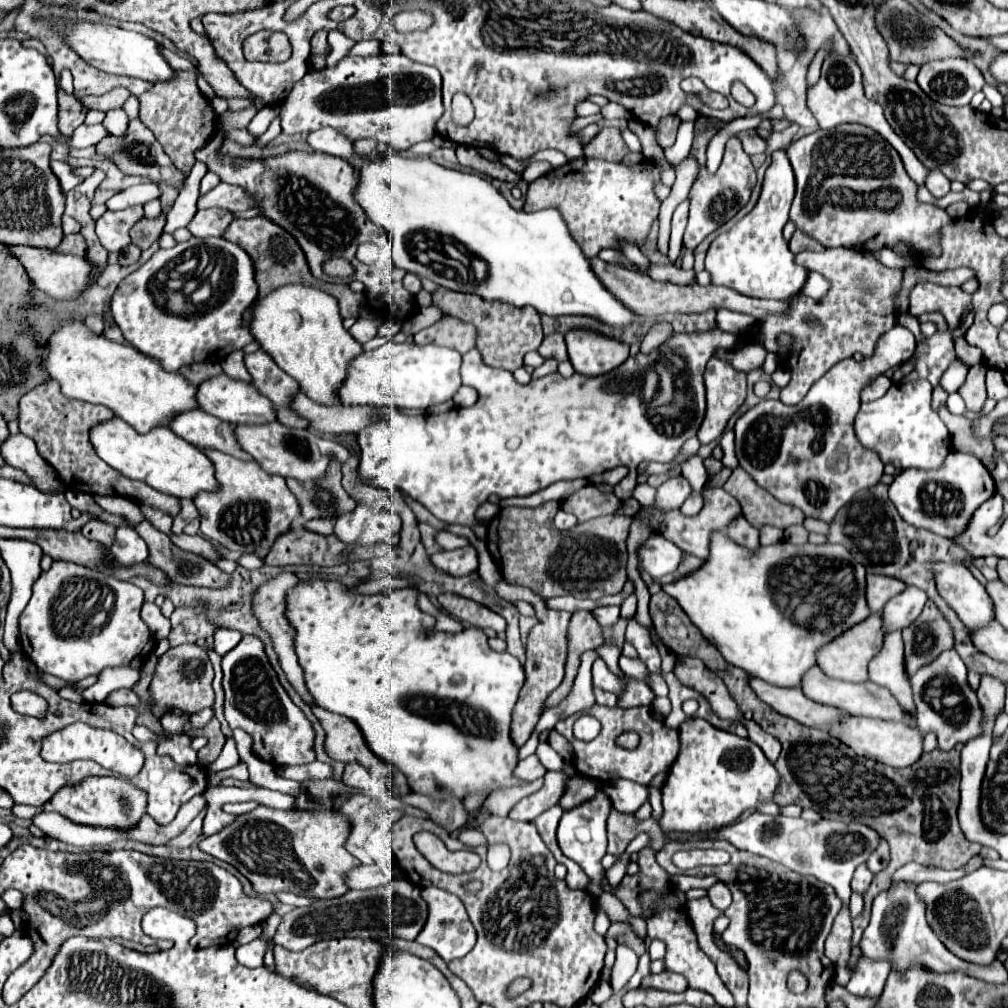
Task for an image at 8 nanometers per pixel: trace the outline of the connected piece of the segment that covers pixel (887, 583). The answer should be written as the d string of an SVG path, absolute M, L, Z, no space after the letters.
M868 574L868 590L866 590L866 598L868 598L868 606L872 612L882 612L884 604L900 594L906 588L906 584L898 578L890 578L884 574Z

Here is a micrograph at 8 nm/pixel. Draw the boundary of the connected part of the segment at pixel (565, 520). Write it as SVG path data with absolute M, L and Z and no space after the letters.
M560 510L560 512L554 516L554 526L556 526L558 530L570 530L574 524L576 524L574 514L568 514L568 512L562 512L562 510Z

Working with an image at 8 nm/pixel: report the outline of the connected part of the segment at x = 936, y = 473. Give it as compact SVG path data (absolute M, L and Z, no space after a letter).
M950 452L940 470L904 470L890 484L890 500L898 514L916 528L926 528L944 538L956 538L966 532L974 512L994 496L994 480L984 464L962 452Z

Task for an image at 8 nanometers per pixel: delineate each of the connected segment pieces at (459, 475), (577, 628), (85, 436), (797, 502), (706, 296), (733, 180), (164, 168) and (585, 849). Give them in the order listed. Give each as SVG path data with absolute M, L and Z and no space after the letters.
M720 328L710 330L710 332L696 332L696 334L672 334L672 338L670 338L672 354L678 354L678 356L682 358L684 368L686 368L686 372L690 374L690 376L688 376L688 382L694 386L692 414L690 414L688 418L684 418L684 420L678 420L678 426L672 428L672 430L664 430L664 428L652 426L652 422L648 420L648 412L646 412L644 398L642 398L642 376L644 376L644 372L648 372L648 370L658 362L660 350L654 350L654 352L648 354L648 356L638 354L636 358L628 358L626 364L622 364L620 368L612 370L610 374L604 374L604 376L598 376L598 378L584 378L584 376L580 376L580 374L574 374L574 376L570 376L570 378L562 378L562 376L556 372L556 374L550 374L550 376L544 376L544 378L530 380L528 384L518 384L518 382L514 380L512 372L496 370L496 368L486 366L486 364L482 362L480 354L478 354L478 350L470 350L468 354L462 356L462 370L460 370L460 374L462 374L462 384L472 386L472 388L478 390L478 402L476 402L474 406L470 406L470 408L454 408L454 410L450 410L450 412L446 412L446 414L424 414L424 416L422 416L422 414L420 414L420 416L406 416L406 414L402 414L398 408L394 408L394 416L392 416L392 418L388 418L388 420L384 420L384 418L370 420L370 422L356 434L356 436L358 436L360 450L362 450L358 474L360 474L360 478L362 478L366 484L370 484L370 486L386 488L386 490L390 490L390 488L400 488L400 490L404 490L408 496L412 496L414 500L418 500L420 504L424 504L438 520L448 522L448 524L468 526L468 528L476 534L478 540L484 540L484 536L486 536L486 526L480 524L480 522L476 520L476 510L478 510L478 506L484 504L492 494L498 496L498 498L530 496L530 494L534 494L534 492L538 492L538 490L542 490L542 488L546 488L546 486L550 486L550 484L554 484L554 482L558 482L558 480L588 478L590 474L602 474L602 472L606 472L606 470L610 470L610 468L616 468L616 466L626 466L626 468L630 468L630 470L636 470L638 464L644 462L644 460L656 460L656 462L672 460L672 458L678 454L678 450L681 449L684 442L686 442L688 438L696 436L696 432L698 432L698 428L700 428L700 422L702 422L704 412L706 412L706 390L704 390L704 382L700 380L700 374L704 372L706 362L712 358L714 348L720 348L720 346L722 346L722 348L740 350L744 344L742 344L742 340L740 340L736 334L722 332Z
M588 610L574 612L572 622L570 622L570 646L568 646L566 676L564 676L562 684L548 696L546 706L558 704L570 692L572 682L578 672L578 666L580 666L580 656L590 648L598 648L600 644L602 644L602 628L598 626L598 620L594 618L594 614Z
M48 380L34 390L30 390L18 404L18 422L20 432L30 436L40 456L58 472L60 482L66 490L82 490L92 496L122 496L138 502L140 506L152 506L170 514L172 518L180 514L180 500L168 494L158 494L158 490L146 486L146 482L130 480L116 470L112 470L106 462L102 462L90 442L90 430L98 426L98 422L108 422L112 412L106 406L92 406L88 402L78 402L62 396L58 382Z
M896 324L896 328L882 334L882 338L878 340L874 358L864 358L862 362L856 362L854 358L850 358L850 360L838 362L820 380L812 384L810 392L796 406L786 406L780 400L760 400L760 404L756 404L746 414L742 414L734 426L736 458L740 466L754 478L758 486L762 486L780 502L796 506L806 516L818 518L830 524L836 512L856 494L856 490L870 488L880 480L882 468L884 468L878 454L874 454L872 450L866 450L856 440L856 434L854 434L854 418L860 410L860 390L878 374L884 374L886 370L910 360L914 350L916 350L916 340L912 332L902 324Z
M600 258L590 260L590 264L592 264L592 270L596 272L596 276L602 278L602 284L610 286L610 290L614 290L616 298L640 316L662 316L668 312L672 312L672 314L678 314L678 312L680 314L698 314L698 312L706 312L706 310L732 310L732 312L750 314L758 320L764 314L788 310L788 304L784 304L780 300L754 300L754 298L742 296L736 290L730 290L726 286L714 286L714 284L678 286L678 284L670 284L670 282L652 280L650 276L646 276L642 272L630 270L622 264L608 264L608 262L602 262Z
M724 122L716 128L710 128L708 132L704 132L702 136L698 136L694 140L694 156L698 158L702 170L700 170L700 176L698 180L694 182L692 190L690 190L690 218L688 218L688 226L686 226L686 234L684 234L684 244L686 244L686 254L682 256L682 266L684 268L692 268L694 264L694 248L710 234L714 232L716 228L720 228L722 224L726 224L732 216L736 216L736 212L740 208L746 206L746 202L750 200L750 194L756 186L756 170L750 162L750 156L744 152L742 148L742 142L740 138L730 138L726 142L726 152L724 152L724 160L718 168L718 172L714 176L708 176L706 174L706 168L704 168L704 148L708 144L708 136L714 136L714 132L718 132L718 128L722 128Z
M136 118L130 122L128 130L124 136L120 138L104 138L96 144L96 152L106 156L108 160L112 160L124 174L136 174L136 176L144 176L150 178L154 182L164 182L174 186L176 190L182 190L186 184L186 176L176 170L176 166L170 162L170 158L164 154L162 146L158 146L154 134Z
M598 790L596 798L564 812L564 816L560 818L560 826L558 826L558 846L562 850L564 856L568 856L570 860L574 860L590 878L586 890L588 894L592 894L594 898L598 898L604 892L604 868L602 868L602 856L606 854L606 818L610 812L612 804L608 800L608 796Z

